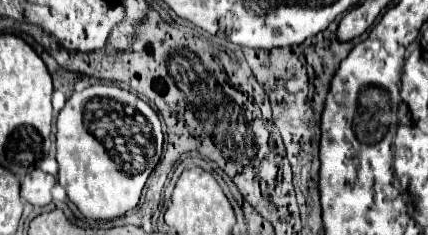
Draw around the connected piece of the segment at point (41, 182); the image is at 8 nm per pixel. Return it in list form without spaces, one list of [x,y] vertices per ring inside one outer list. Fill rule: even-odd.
[[[35,169],[27,173],[21,181],[21,197],[35,207],[45,207],[51,203],[51,189],[55,185],[55,177]]]

